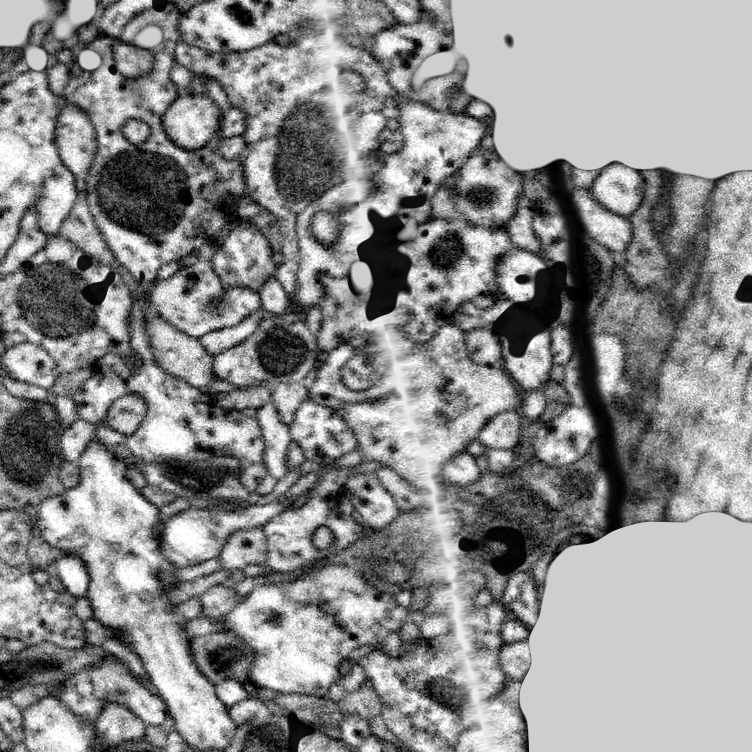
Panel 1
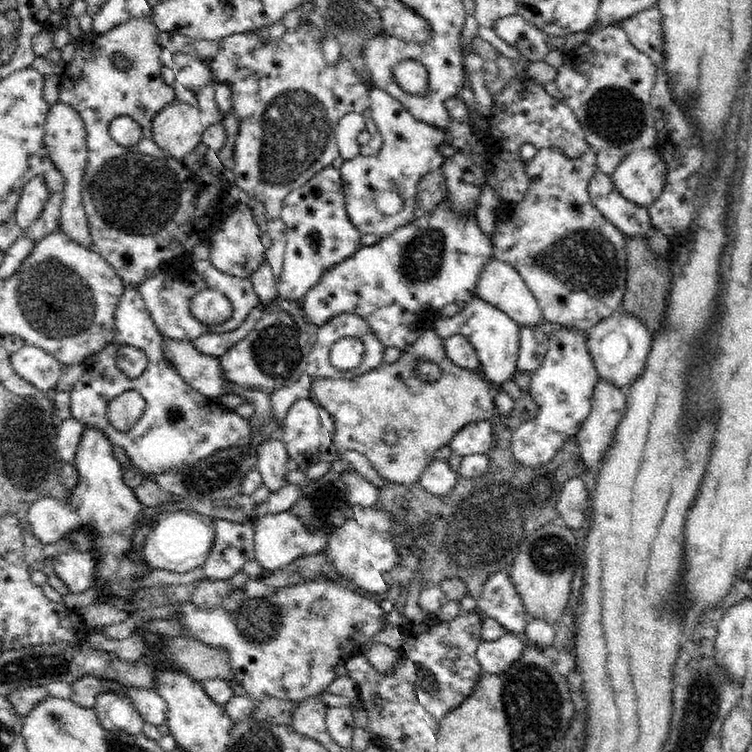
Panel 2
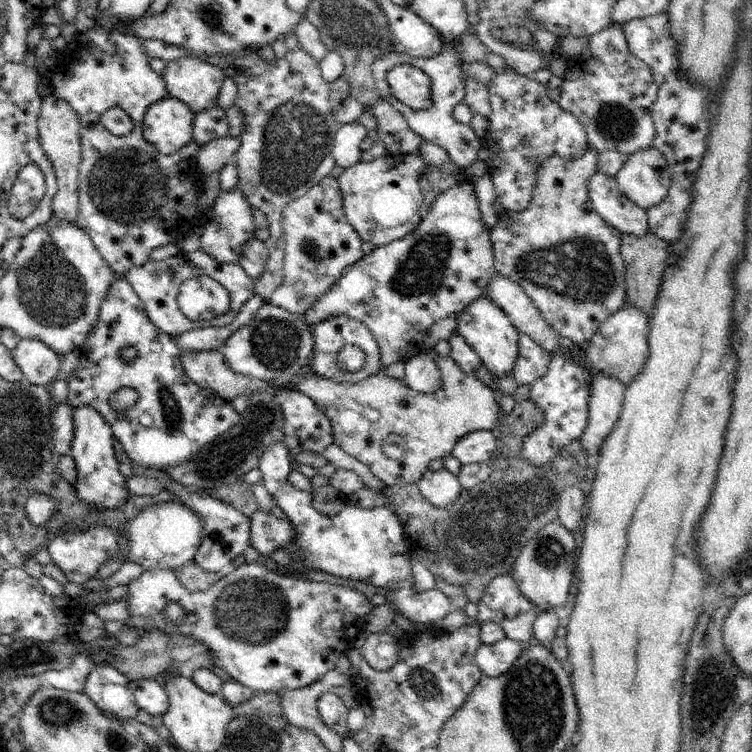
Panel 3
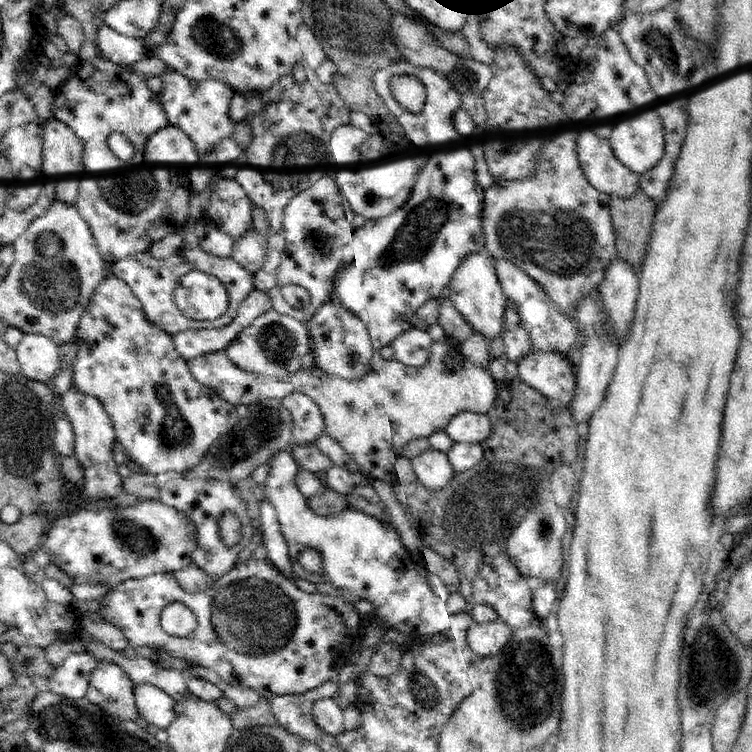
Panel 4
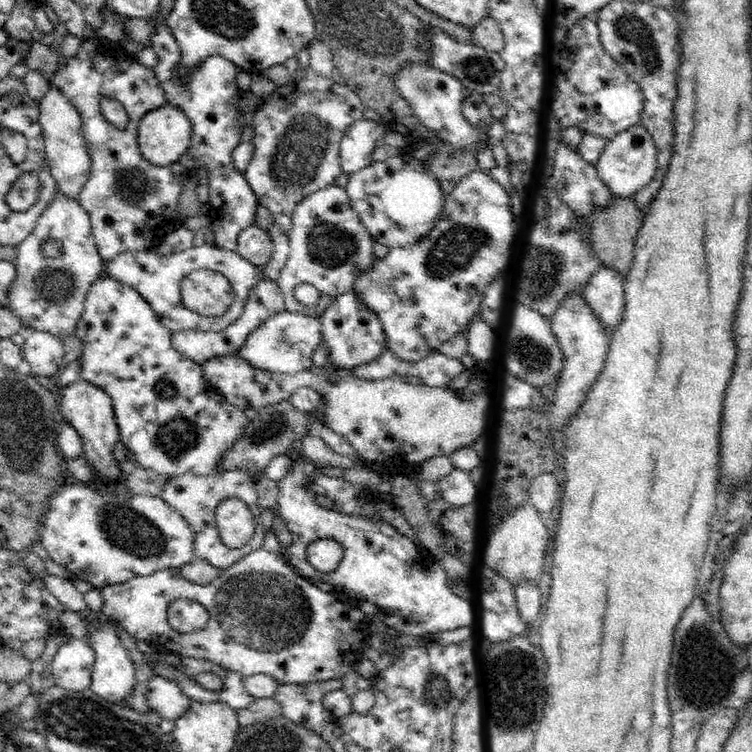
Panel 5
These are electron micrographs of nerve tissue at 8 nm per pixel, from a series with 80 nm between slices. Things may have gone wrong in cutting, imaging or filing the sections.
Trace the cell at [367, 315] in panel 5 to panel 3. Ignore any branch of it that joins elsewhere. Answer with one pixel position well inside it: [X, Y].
[332, 335]

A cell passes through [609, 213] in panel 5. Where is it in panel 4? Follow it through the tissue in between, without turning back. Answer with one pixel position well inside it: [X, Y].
[632, 219]

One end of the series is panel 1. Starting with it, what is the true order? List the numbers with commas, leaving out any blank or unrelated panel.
1, 2, 3, 4, 5

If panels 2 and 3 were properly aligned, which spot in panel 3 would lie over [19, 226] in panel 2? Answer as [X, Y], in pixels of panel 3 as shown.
[16, 218]

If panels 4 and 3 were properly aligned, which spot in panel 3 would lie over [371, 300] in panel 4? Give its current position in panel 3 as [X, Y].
[377, 323]

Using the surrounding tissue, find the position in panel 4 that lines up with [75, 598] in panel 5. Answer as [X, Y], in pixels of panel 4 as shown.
[71, 603]

